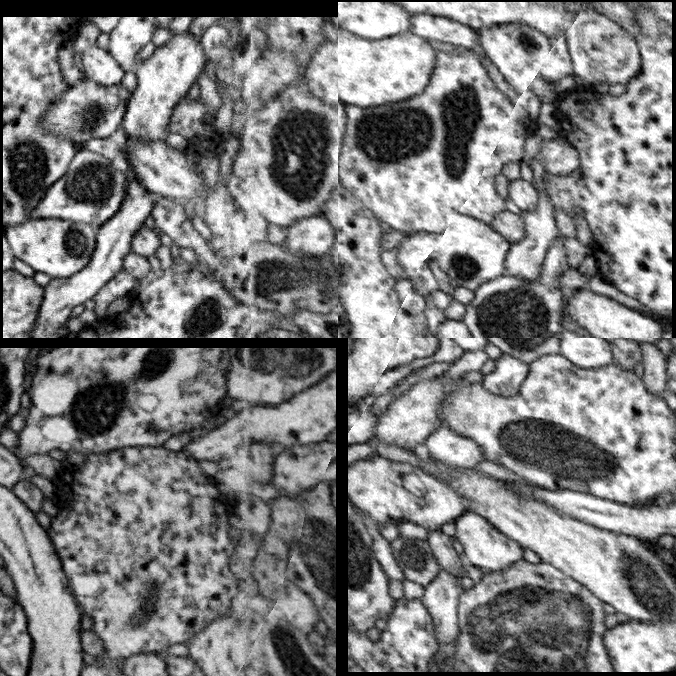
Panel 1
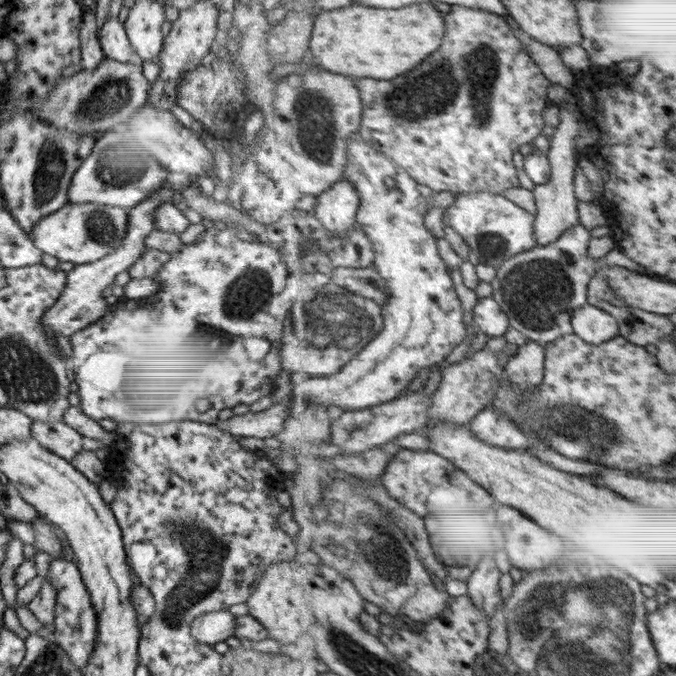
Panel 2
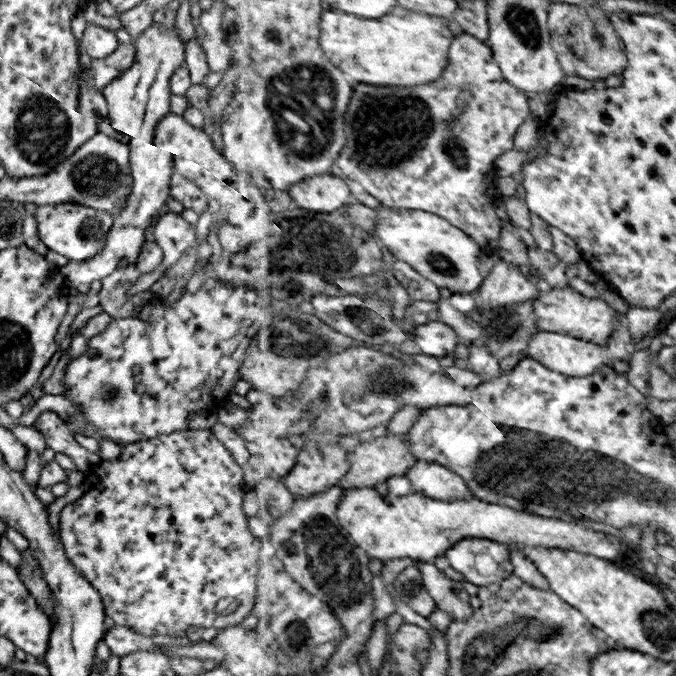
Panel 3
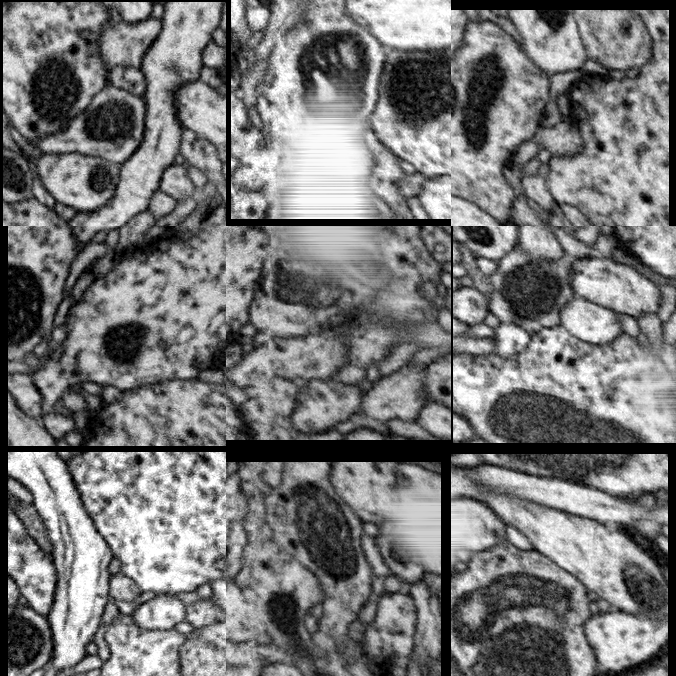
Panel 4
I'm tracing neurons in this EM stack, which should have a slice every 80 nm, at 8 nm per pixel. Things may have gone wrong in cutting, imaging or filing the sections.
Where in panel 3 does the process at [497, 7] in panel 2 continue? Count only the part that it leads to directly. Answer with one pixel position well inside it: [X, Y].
[432, 3]

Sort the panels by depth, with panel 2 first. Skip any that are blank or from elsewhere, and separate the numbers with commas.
2, 1, 4, 3

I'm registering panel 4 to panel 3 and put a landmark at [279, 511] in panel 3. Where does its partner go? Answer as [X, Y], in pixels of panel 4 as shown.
[271, 476]

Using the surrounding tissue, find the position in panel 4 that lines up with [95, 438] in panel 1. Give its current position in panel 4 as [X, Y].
[124, 371]

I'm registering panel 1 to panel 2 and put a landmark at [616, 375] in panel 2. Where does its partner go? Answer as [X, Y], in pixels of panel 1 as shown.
[598, 403]

